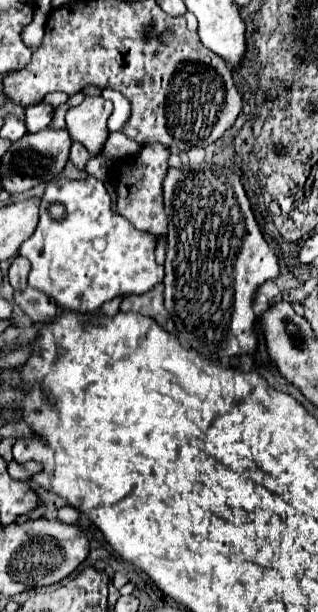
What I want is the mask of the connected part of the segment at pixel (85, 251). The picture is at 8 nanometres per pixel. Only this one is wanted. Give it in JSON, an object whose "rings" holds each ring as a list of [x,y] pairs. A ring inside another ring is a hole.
{"rings":[[[87,176],[85,180],[56,178],[49,181],[45,194],[41,196],[37,230],[23,242],[19,252],[31,262],[29,286],[53,296],[63,308],[93,312],[119,294],[145,294],[163,280],[163,266],[155,262],[155,244],[157,238],[153,234],[137,230],[131,222],[127,222],[127,218],[113,212],[111,196],[105,184],[93,176]]]}

